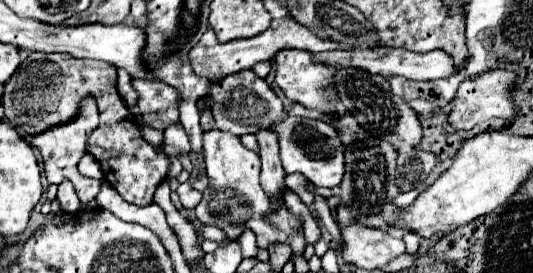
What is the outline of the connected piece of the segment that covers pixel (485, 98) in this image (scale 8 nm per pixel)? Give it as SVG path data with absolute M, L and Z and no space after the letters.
M489 70L479 78L467 78L459 84L447 122L457 130L471 130L489 118L511 118L513 116L513 82L517 76L505 70Z

